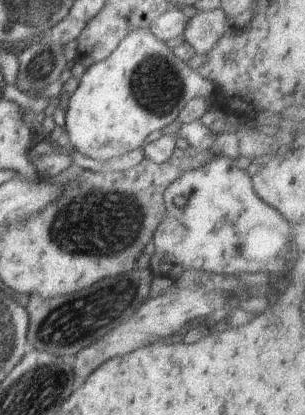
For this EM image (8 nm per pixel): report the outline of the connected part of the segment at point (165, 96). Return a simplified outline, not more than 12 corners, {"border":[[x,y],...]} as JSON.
{"border":[[150,28],[86,68],[65,114],[107,162],[177,120],[212,81]]}

